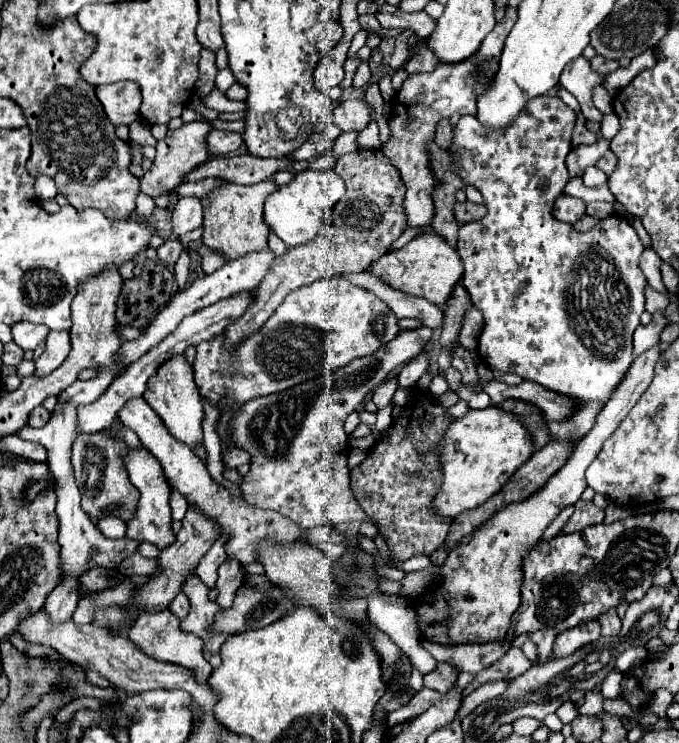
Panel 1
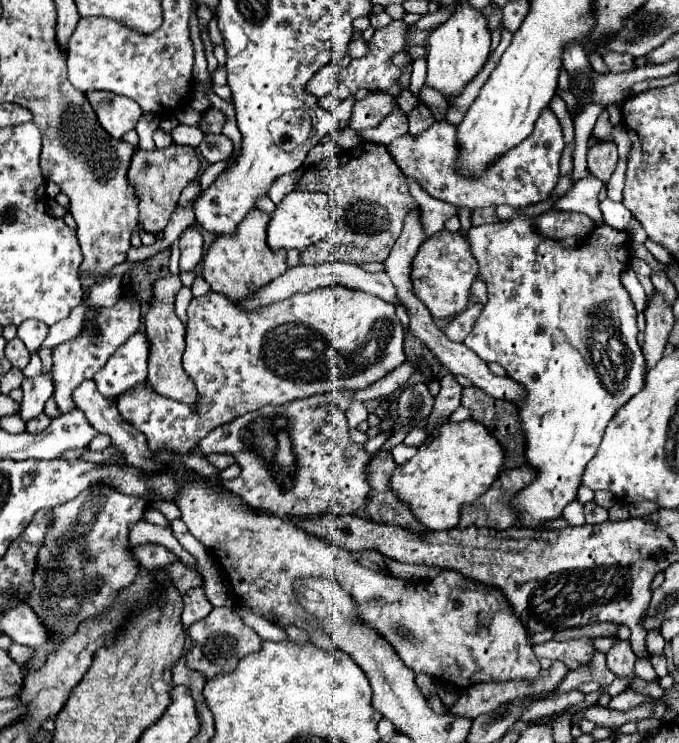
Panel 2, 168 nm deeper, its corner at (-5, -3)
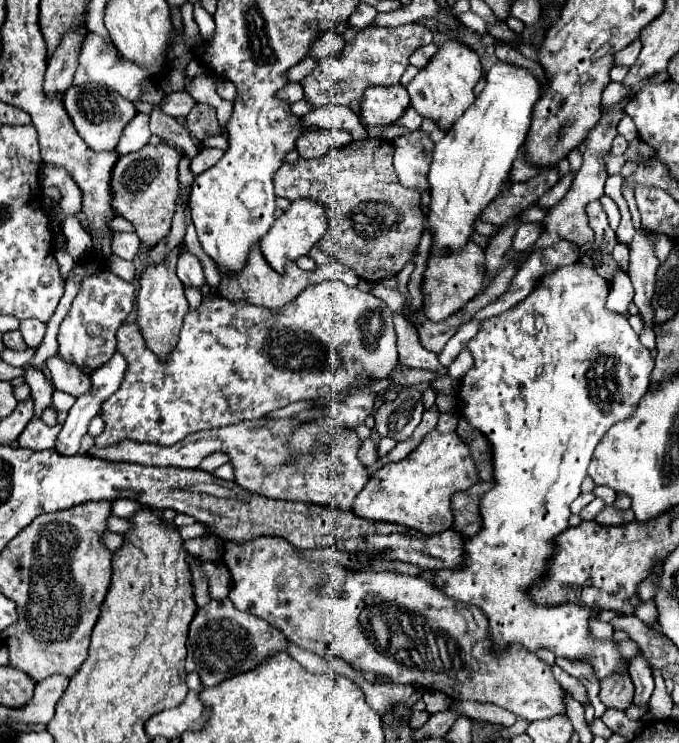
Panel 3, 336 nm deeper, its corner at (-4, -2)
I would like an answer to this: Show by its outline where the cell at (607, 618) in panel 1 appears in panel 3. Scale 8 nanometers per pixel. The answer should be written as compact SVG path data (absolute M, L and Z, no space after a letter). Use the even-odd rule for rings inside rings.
M623 675L623 679L601 679L601 701L607 707L615 707L625 711L631 705L631 695L633 695L633 683L629 675Z

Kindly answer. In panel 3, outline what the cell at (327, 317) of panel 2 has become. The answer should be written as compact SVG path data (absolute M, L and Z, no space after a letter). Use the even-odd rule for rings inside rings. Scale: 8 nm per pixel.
M323 281L319 285L311 285L311 287L303 289L295 301L287 303L287 307L283 307L279 311L267 311L265 307L255 307L249 303L235 303L235 301L229 301L221 295L205 295L201 305L197 309L191 309L185 315L183 327L179 333L179 343L177 343L175 351L169 355L165 365L147 349L137 323L123 323L117 331L117 351L127 359L129 369L125 373L125 381L123 381L121 389L115 395L111 395L101 407L105 431L95 439L95 447L111 447L111 443L117 443L123 439L131 439L135 443L155 443L155 445L169 447L169 445L175 445L179 439L183 439L195 431L203 431L203 429L211 429L211 427L225 427L225 425L239 423L243 419L257 419L257 417L271 413L273 409L281 409L281 407L295 403L295 401L307 401L307 399L315 401L315 399L323 399L329 395L337 395L337 393L345 391L347 387L351 387L361 377L365 377L369 381L387 379L391 369L399 363L397 333L395 333L395 325L393 325L393 315L395 313L379 297L375 297L371 293L363 293L357 287L347 287L341 281Z

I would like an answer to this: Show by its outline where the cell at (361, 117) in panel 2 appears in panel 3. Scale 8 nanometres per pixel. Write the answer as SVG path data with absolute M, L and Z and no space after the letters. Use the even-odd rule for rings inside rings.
M403 85L367 87L361 101L361 121L365 127L395 123L409 105L409 93Z

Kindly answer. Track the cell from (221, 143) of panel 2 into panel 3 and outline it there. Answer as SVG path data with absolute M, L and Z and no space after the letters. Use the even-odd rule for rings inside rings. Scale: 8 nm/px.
M203 147L199 151L199 155L191 161L191 171L193 175L201 175L203 171L207 171L209 167L213 167L221 157L223 157L225 151L221 149L211 149L211 147Z

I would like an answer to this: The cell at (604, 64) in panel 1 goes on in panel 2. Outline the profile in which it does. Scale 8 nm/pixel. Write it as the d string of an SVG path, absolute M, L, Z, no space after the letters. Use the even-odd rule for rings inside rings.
M602 52L602 58L610 72L624 72L634 66L634 58L624 52Z

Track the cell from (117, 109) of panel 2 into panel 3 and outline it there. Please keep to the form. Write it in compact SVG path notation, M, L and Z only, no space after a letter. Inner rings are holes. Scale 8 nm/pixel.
M87 83L87 85L79 85L79 87L69 87L65 91L65 109L71 115L75 129L79 131L79 135L85 139L85 143L95 149L95 151L111 151L117 147L119 137L123 127L137 115L137 109L131 101L123 99L119 93L105 89L97 83Z

